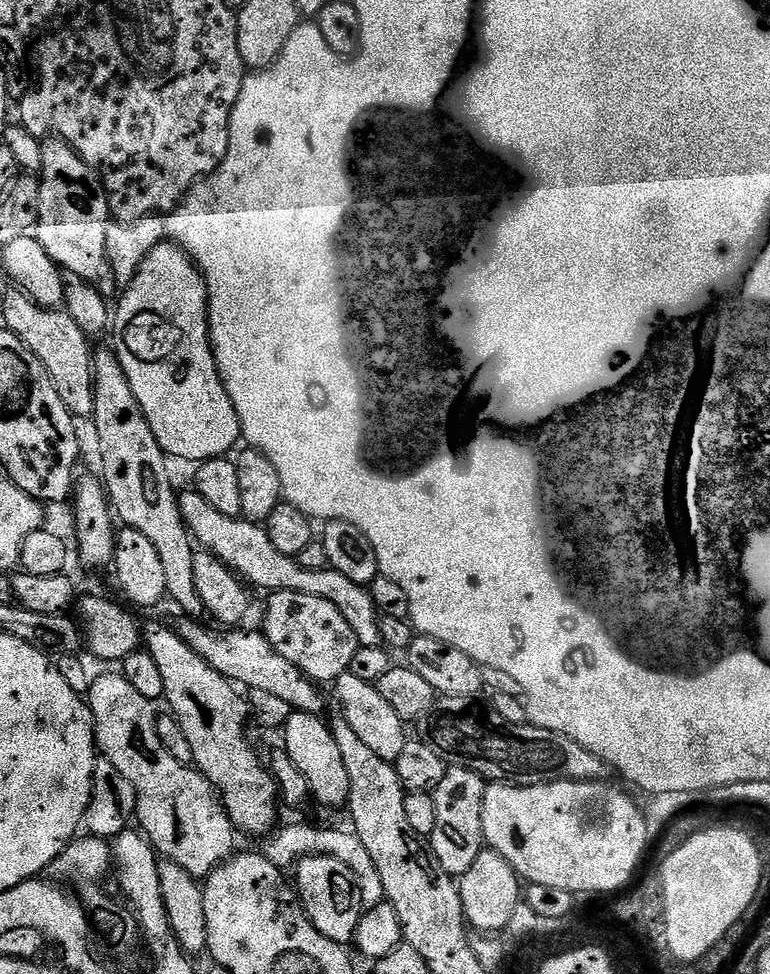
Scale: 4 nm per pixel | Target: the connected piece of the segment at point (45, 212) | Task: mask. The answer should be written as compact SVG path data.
M48 138L41 143L42 168L39 173L42 202L38 202L40 220L36 223L34 235L42 242L46 254L69 277L89 282L99 281L109 271L106 232L110 225L108 191L100 175L65 142L59 138Z

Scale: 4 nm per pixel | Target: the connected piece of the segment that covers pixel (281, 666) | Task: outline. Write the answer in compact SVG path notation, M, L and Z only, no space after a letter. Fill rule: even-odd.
M184 618L178 625L180 637L187 642L190 650L197 652L206 663L218 674L222 674L226 679L251 690L267 690L270 694L275 694L286 702L297 712L315 712L323 713L324 700L320 697L320 692L315 683L304 675L294 662L286 662L282 654L264 637L263 631L240 632L244 630L217 630L215 627L207 628L206 625L200 624L199 619Z

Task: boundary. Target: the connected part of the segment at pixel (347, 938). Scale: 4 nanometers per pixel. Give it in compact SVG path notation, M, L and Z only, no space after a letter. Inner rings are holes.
M309 854L295 868L294 888L312 925L335 944L351 945L356 939L358 922L366 911L366 897L351 866L338 856Z

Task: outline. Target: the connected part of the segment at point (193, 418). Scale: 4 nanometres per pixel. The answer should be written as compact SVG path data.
M163 242L154 246L145 260L138 266L133 281L123 289L119 297L120 305L114 308L114 332L116 328L116 344L114 351L120 359L122 370L130 382L130 390L134 390L134 398L138 398L138 406L142 406L142 414L146 414L146 422L150 422L150 430L154 430L154 438L158 438L158 446L169 457L177 456L180 460L196 460L203 462L213 460L219 456L227 457L228 452L236 443L241 443L240 419L234 410L234 402L230 402L230 394L220 377L220 371L216 365L216 356L212 352L212 339L208 333L208 283L204 281L204 275L197 268L195 260L189 256L183 246L175 242Z

